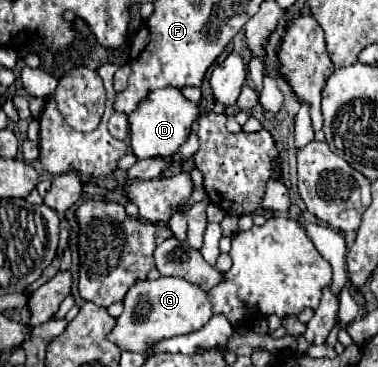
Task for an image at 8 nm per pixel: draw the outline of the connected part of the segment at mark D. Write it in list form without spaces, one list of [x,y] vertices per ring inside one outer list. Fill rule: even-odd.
[[[157,89],[155,93],[149,93],[149,99],[139,105],[135,113],[129,115],[129,133],[131,133],[131,151],[137,159],[153,159],[163,157],[167,161],[173,159],[173,155],[179,151],[179,147],[187,141],[191,123],[203,113],[203,107],[195,107],[189,103],[179,89]]]

